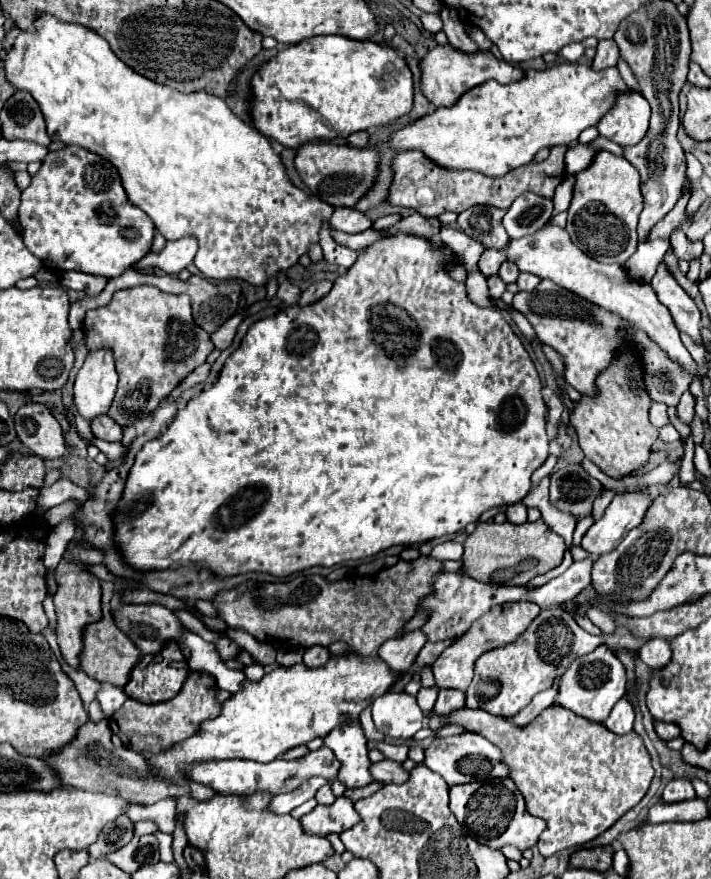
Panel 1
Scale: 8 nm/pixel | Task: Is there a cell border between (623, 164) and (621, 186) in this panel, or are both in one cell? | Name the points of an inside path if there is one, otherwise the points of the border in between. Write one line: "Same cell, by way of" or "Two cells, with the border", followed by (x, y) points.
Same cell, by way of (625, 177)

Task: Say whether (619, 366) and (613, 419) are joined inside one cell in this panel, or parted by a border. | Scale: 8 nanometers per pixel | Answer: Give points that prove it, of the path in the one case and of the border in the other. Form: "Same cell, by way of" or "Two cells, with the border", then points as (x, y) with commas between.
Same cell, by way of (608, 394)

